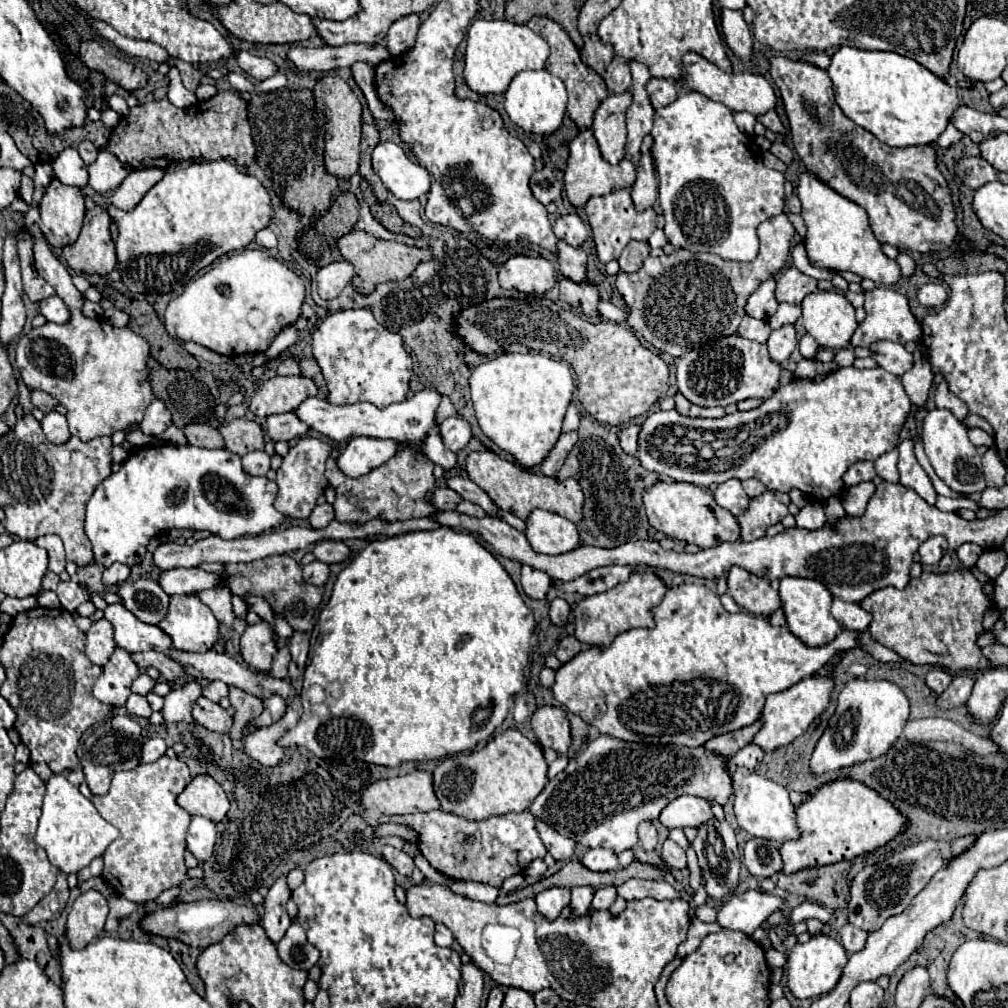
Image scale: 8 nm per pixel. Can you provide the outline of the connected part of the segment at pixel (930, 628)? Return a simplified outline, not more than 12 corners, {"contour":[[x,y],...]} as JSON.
{"contour":[[970,571],[922,573],[862,603],[914,665],[984,671],[990,599]]}

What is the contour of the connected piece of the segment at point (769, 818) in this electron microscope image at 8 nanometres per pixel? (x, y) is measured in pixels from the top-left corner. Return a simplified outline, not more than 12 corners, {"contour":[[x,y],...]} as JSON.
{"contour":[[732,771],[734,815],[752,837],[798,839],[788,791]]}

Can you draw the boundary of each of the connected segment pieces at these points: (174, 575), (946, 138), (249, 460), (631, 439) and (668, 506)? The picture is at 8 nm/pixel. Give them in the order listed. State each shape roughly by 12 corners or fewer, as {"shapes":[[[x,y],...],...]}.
{"shapes":[[[196,569],[164,571],[158,581],[168,595],[198,593],[222,577]],[[950,123],[938,137],[938,145],[952,145],[962,137],[960,131]],[[252,451],[242,457],[242,467],[250,475],[266,475],[270,455]],[[638,425],[618,433],[620,447],[628,455],[636,455]],[[658,481],[642,493],[648,523],[700,549],[738,541],[712,493]]]}

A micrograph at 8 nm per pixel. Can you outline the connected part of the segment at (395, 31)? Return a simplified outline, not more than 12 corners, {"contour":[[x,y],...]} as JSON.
{"contour":[[418,15],[398,19],[386,35],[390,53],[400,55],[416,41]]}

